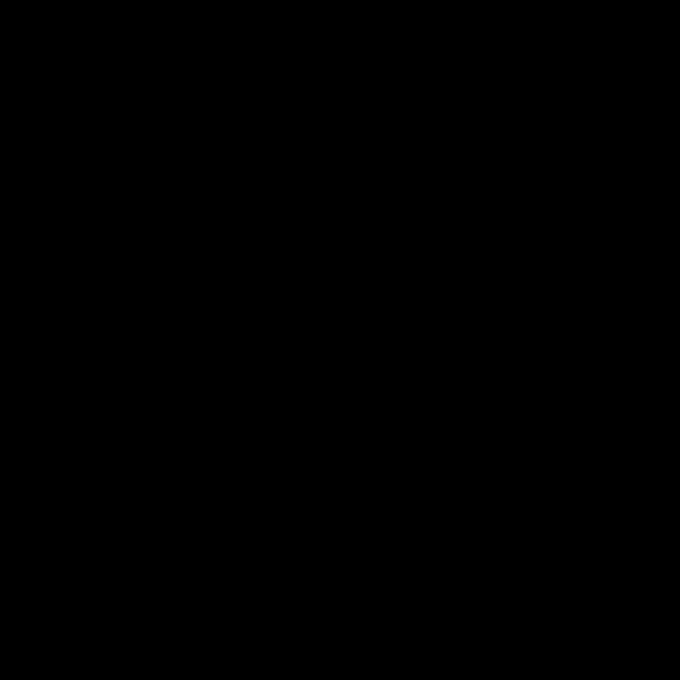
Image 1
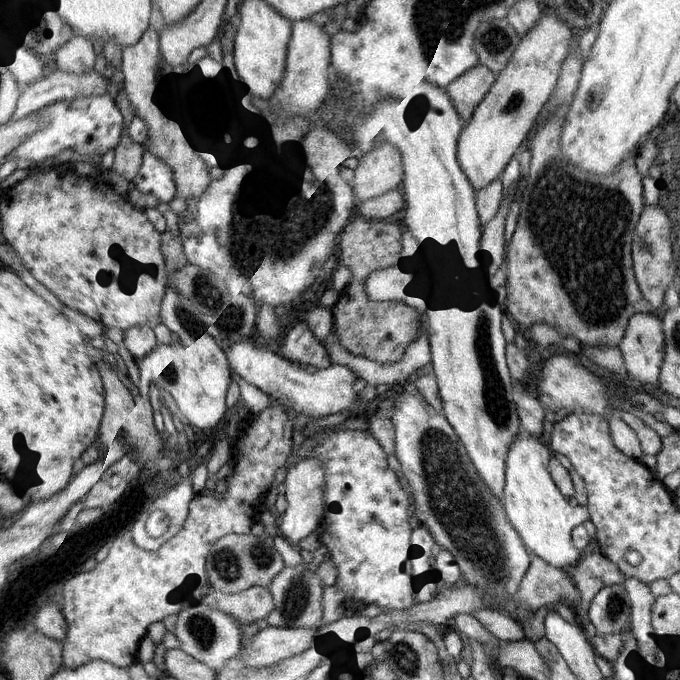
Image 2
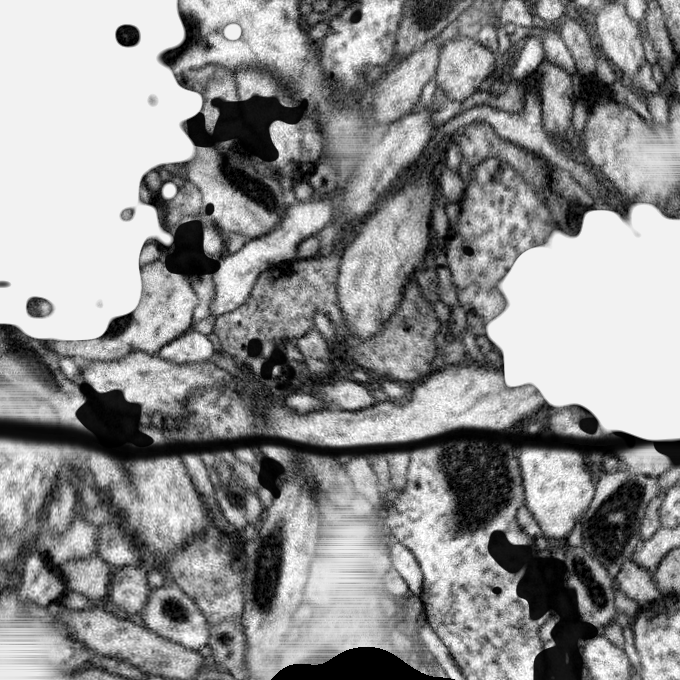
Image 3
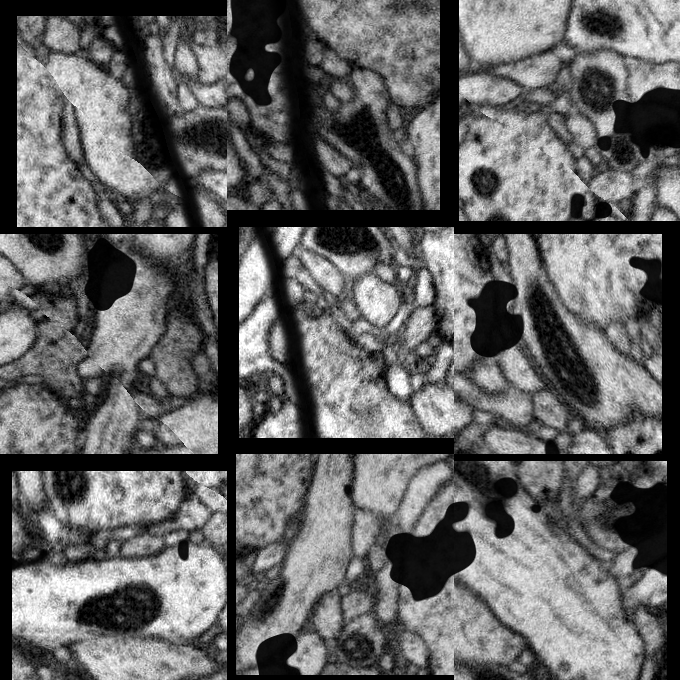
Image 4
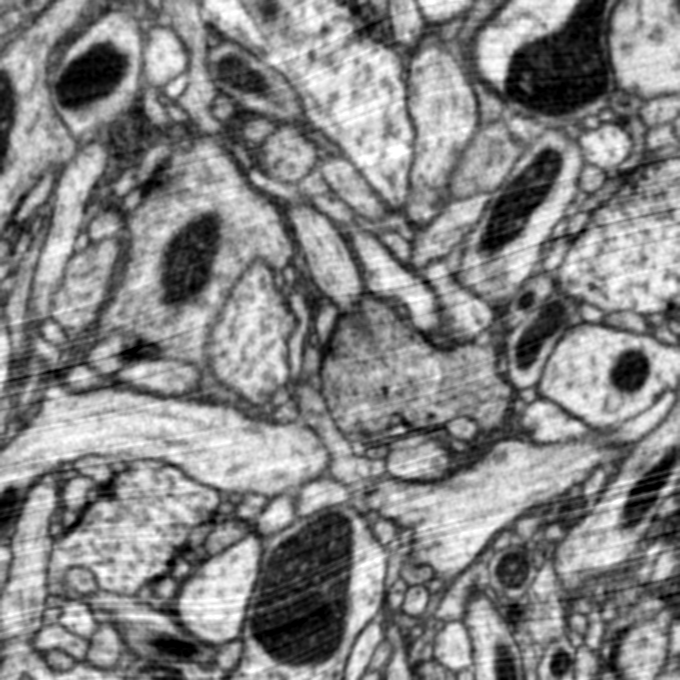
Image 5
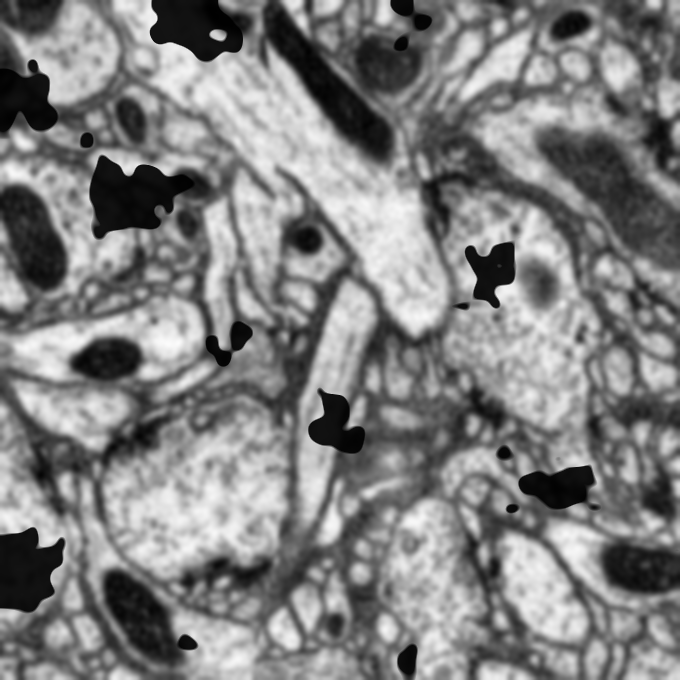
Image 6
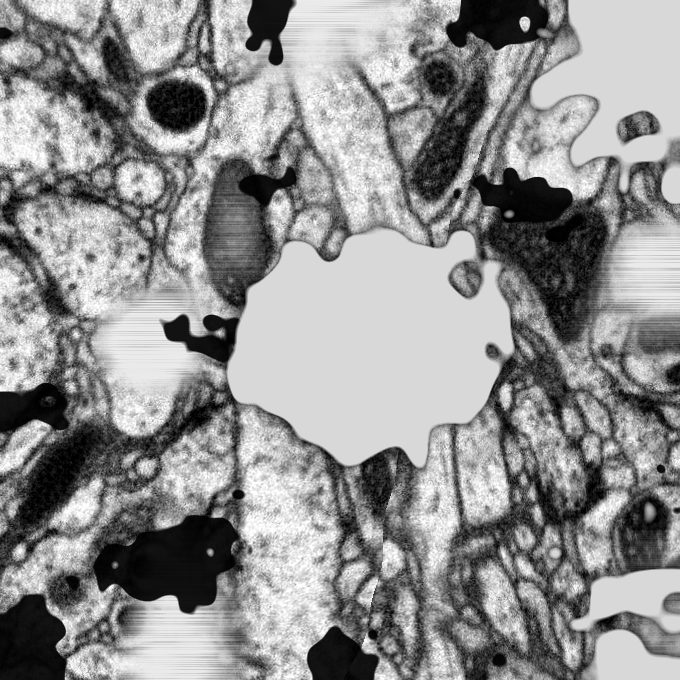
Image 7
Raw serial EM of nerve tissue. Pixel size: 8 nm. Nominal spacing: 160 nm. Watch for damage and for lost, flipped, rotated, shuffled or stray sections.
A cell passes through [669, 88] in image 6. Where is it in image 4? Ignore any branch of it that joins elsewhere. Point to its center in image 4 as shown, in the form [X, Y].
[421, 324]

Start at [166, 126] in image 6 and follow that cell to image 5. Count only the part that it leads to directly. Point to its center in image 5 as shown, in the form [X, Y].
[491, 156]

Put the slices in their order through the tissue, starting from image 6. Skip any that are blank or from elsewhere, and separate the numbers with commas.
6, 4, 3, 5, 2, 7

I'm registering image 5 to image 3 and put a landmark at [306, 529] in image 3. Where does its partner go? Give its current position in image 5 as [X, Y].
[453, 601]

